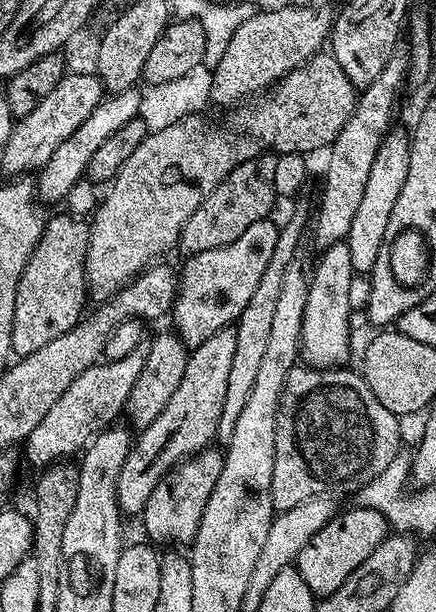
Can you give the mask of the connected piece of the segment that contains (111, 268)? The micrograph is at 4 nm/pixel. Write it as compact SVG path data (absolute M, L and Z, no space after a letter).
M320 52L286 74L280 82L276 82L254 100L224 113L227 115L220 122L206 122L202 118L203 114L196 112L160 131L147 133L145 140L141 140L141 144L137 144L137 149L130 154L129 160L121 164L117 176L111 179L106 187L107 195L102 195L90 219L91 235L85 256L90 297L99 304L107 301L121 286L126 286L152 263L162 259L159 257L166 250L174 251L185 220L189 220L189 216L193 216L193 212L201 208L205 196L209 196L209 192L213 192L213 188L217 188L217 184L221 184L221 180L225 180L225 176L229 176L233 168L262 154L311 156L314 150L319 150L322 146L323 149L330 147L337 132L345 128L345 122L355 108L356 97L357 88L349 80L349 76L345 76L341 64L337 64L331 53Z

